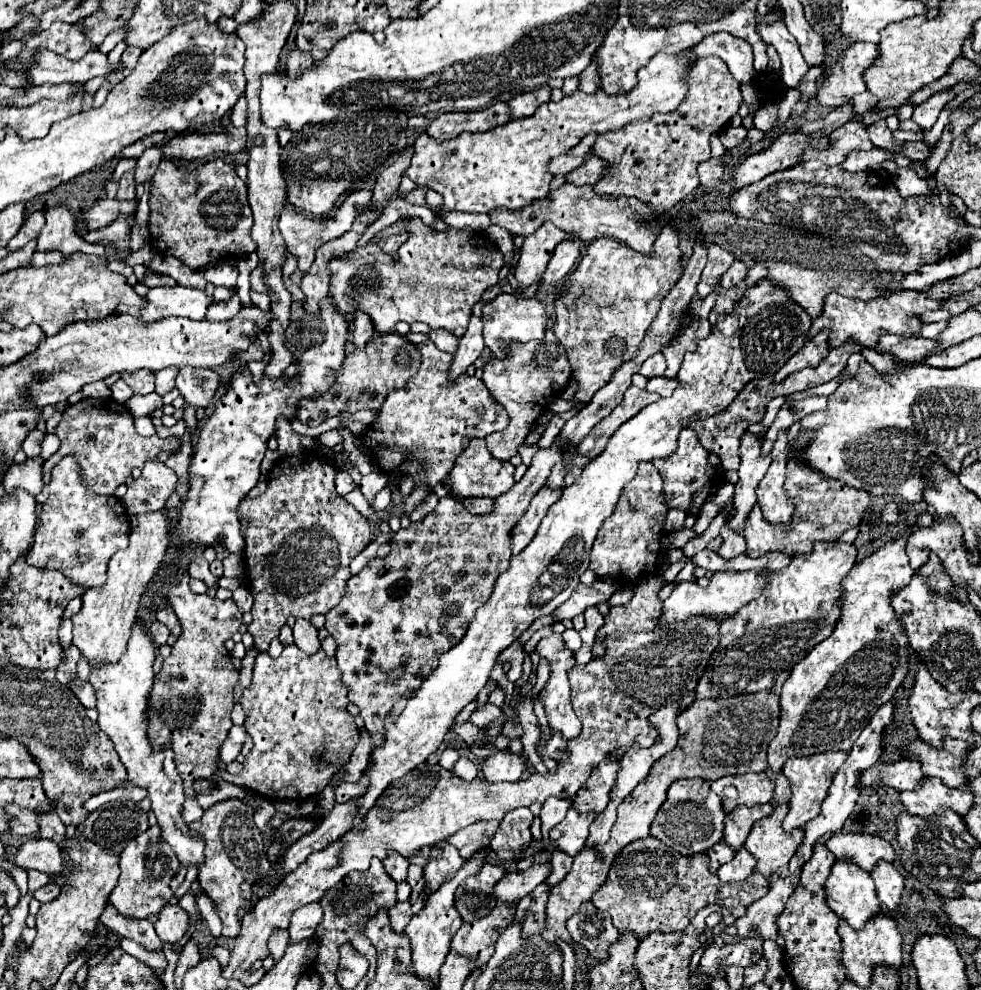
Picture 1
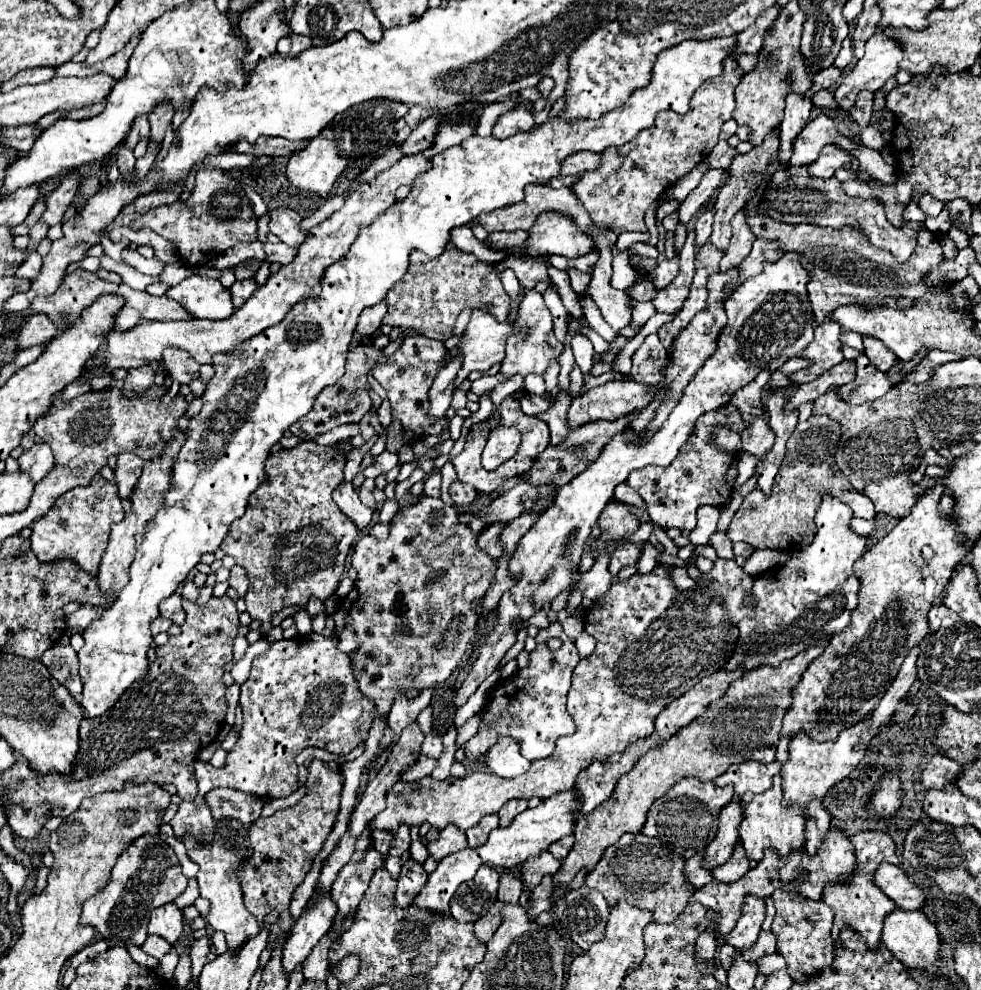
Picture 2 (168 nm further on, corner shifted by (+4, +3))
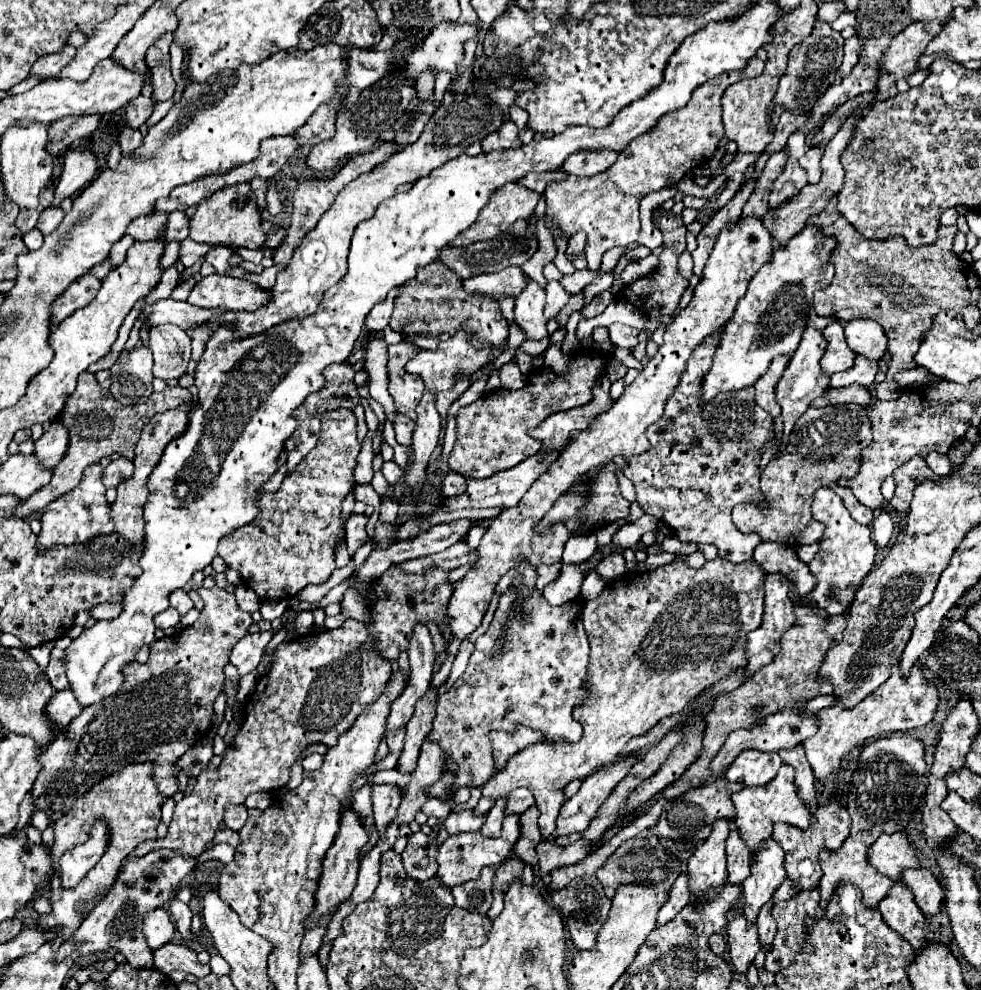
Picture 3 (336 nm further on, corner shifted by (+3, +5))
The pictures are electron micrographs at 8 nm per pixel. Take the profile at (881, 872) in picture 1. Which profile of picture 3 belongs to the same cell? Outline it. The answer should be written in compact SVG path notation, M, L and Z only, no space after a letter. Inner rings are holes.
M919 868L919 870L905 870L901 882L913 890L917 906L921 908L923 914L939 914L941 912L941 904L943 904L943 888L939 884L939 880L933 876L931 870Z

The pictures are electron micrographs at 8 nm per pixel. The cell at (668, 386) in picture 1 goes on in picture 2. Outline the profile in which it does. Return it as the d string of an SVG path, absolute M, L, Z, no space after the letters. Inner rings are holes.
M634 380L606 382L604 386L588 390L580 398L572 400L568 410L568 424L574 430L586 422L614 420L632 410L642 410L654 398L650 388L650 384Z

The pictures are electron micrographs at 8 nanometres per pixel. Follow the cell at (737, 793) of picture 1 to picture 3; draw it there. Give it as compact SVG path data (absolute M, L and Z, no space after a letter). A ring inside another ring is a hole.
M743 750L727 770L725 778L729 782L741 780L745 786L763 786L777 776L781 764L783 760L777 752Z

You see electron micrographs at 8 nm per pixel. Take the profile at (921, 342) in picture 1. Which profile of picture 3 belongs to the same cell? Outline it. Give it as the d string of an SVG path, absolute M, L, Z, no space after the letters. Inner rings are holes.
M853 320L845 324L847 344L865 358L883 358L887 348L887 336L883 328L873 320Z

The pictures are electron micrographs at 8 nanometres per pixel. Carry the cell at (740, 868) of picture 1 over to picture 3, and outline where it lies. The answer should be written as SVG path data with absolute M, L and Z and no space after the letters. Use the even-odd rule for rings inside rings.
M731 830L727 838L727 872L729 872L727 882L741 884L751 874L749 864L751 864L751 848L743 844L739 830Z

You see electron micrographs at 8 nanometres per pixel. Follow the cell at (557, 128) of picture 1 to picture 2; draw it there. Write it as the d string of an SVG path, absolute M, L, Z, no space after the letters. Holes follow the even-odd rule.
M728 36L728 38L710 38L710 40L684 40L684 42L678 44L678 46L672 46L672 48L662 50L662 54L658 54L656 64L654 64L654 68L652 68L650 84L644 86L644 88L634 90L632 96L626 100L624 106L618 106L616 110L606 112L606 114L604 114L602 118L598 118L598 120L588 120L588 118L586 118L586 120L570 120L570 122L566 122L566 118L554 116L554 118L548 118L542 126L534 126L534 128L528 130L528 132L520 132L520 134L514 134L514 136L504 138L504 140L498 140L498 138L494 138L494 136L482 138L482 136L474 134L474 136L466 138L466 142L462 142L462 144L458 144L458 146L452 146L452 148L444 150L442 154L436 154L436 156L432 158L432 168L430 168L428 172L420 174L420 176L414 180L414 186L412 186L412 192L408 194L408 198L404 198L404 200L396 202L394 206L390 206L390 208L388 208L384 214L380 214L370 226L362 226L362 228L360 228L360 234L358 234L358 238L354 240L354 244L350 246L346 258L344 258L342 262L336 262L334 266L330 266L330 270L326 270L326 274L322 276L322 294L320 294L318 298L312 298L312 300L306 300L306 302L298 302L298 306L292 306L290 312L286 314L286 318L284 318L278 326L270 326L270 330L264 330L262 334L258 334L258 336L246 340L246 342L244 342L242 346L238 346L234 352L226 352L226 354L214 356L216 374L214 374L214 378L208 382L208 388L204 390L204 396L202 396L202 398L204 398L204 406L202 406L200 414L196 414L196 416L190 420L190 424L188 424L188 434L186 434L186 442L184 442L182 450L178 452L178 456L176 456L176 460L174 460L174 468L172 468L172 476L174 476L172 482L174 482L174 484L170 486L170 492L166 494L166 504L164 504L164 508L146 524L146 530L144 530L142 534L136 536L136 556L134 556L134 562L130 564L130 582L124 586L124 590L120 592L120 596L116 598L116 602L114 602L110 608L106 608L106 610L102 612L102 618L94 620L94 622L84 630L84 646L82 646L82 650L78 652L78 658L80 658L80 678L82 678L82 684L84 684L84 692L82 692L82 702L80 702L80 704L84 706L88 718L102 716L102 714L106 714L106 710L112 710L112 708L114 708L114 702L118 702L118 698L126 692L126 688L130 688L136 680L140 680L140 678L144 678L144 676L148 674L148 670L150 670L150 668L148 668L148 666L150 666L150 660L148 660L146 654L148 654L148 648L150 648L150 644L152 644L150 622L158 616L158 604L160 604L164 598L168 598L168 596L182 584L182 580L188 576L188 572L200 562L200 556L202 556L204 552L214 552L214 550L222 544L222 540L226 538L226 534L228 534L232 522L244 514L244 510L246 510L246 506L248 506L250 494L266 480L264 462L266 462L266 458L268 458L268 454L270 454L270 448L282 438L282 434L284 434L286 428L290 428L296 420L300 420L304 414L310 412L310 408L312 408L316 396L320 394L320 390L322 390L324 386L328 386L328 384L334 384L334 382L344 374L346 352L348 352L348 346L350 346L350 340L352 340L352 334L354 334L354 328L356 328L356 322L358 322L360 312L362 312L366 306L374 306L374 304L382 302L384 296L386 296L386 292L388 292L398 280L402 280L402 276L408 272L408 256L410 256L410 250L412 250L412 248L420 248L420 250L424 250L430 258L436 258L436 256L442 254L444 246L448 244L448 240L450 240L450 230L452 230L454 226L468 224L472 218L480 216L482 212L492 212L492 210L496 210L496 208L502 208L502 206L510 206L510 204L522 202L522 198L524 198L524 188L526 188L528 184L548 184L554 176L558 176L558 172L560 172L560 162L562 162L570 152L592 150L592 152L598 152L598 154L600 154L604 148L608 148L608 146L612 146L612 144L614 144L614 146L626 144L626 142L634 140L636 134L638 134L640 130L652 126L652 124L654 124L654 118L656 118L656 114L658 114L660 110L674 110L674 112L678 112L678 114L686 114L688 102L690 102L692 94L694 94L708 78L714 78L714 76L718 76L718 74L722 72L722 60L724 60L726 56L730 56L730 50L734 48L734 44L736 44L736 38L734 38L734 36Z

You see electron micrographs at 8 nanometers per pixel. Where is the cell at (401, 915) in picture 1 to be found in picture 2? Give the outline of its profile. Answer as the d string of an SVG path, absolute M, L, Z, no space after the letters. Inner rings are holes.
M412 858L402 866L400 878L398 878L398 890L394 896L394 906L398 908L408 908L412 898L422 890L422 886L426 884L426 872L422 868L422 864L414 862Z

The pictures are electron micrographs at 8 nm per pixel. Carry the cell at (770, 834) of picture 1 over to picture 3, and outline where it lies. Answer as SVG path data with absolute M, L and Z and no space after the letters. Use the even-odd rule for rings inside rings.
M783 764L777 776L765 786L751 786L751 788L747 786L741 792L737 792L733 796L733 804L737 810L735 826L741 832L743 840L751 846L751 850L757 850L759 844L771 836L773 824L787 822L805 830L811 820L811 812L807 812L807 804L803 804L803 800L799 800L799 794L795 792L795 770L789 764Z

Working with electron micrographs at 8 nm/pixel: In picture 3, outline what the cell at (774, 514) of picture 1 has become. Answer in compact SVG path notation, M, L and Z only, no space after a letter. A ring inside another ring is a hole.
M807 326L805 332L803 332L799 348L795 350L781 382L777 384L777 402L783 408L783 412L781 412L783 414L783 444L781 444L781 450L787 446L787 438L792 432L797 418L809 408L811 400L815 400L817 396L821 396L829 388L829 376L821 370L821 364L819 364L825 348L827 348L827 340L823 338L823 332Z

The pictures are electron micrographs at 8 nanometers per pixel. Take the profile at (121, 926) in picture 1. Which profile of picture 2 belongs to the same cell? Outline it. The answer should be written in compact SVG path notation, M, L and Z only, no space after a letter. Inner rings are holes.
M148 934L146 942L140 946L142 952L146 952L148 956L154 956L154 958L162 958L168 950L170 950L170 944L164 940L164 938L158 938L154 934Z

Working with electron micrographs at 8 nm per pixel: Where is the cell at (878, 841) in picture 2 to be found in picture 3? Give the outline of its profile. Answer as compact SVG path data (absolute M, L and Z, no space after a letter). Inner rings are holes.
M905 832L879 836L869 848L869 862L893 882L899 880L903 870L921 866L921 858Z

